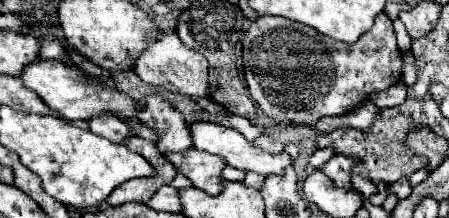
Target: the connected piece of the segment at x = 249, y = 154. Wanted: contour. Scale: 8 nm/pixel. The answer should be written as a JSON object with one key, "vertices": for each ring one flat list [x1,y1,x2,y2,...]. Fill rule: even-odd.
{"vertices":[[194,121,188,125,190,129,190,135,192,135,192,143,196,149,202,149,202,151,208,151,212,155,220,155,226,165,230,167,236,167,236,169,242,169,242,171,254,171,254,173,262,173,262,175,270,175,270,173,284,173,284,169,292,163,292,159,286,155,286,153,278,153,278,155,270,155,270,153,264,153,260,149,254,149,250,141,244,139,244,135,232,127,224,127,224,125,218,125,218,123,204,123,204,121]]}

